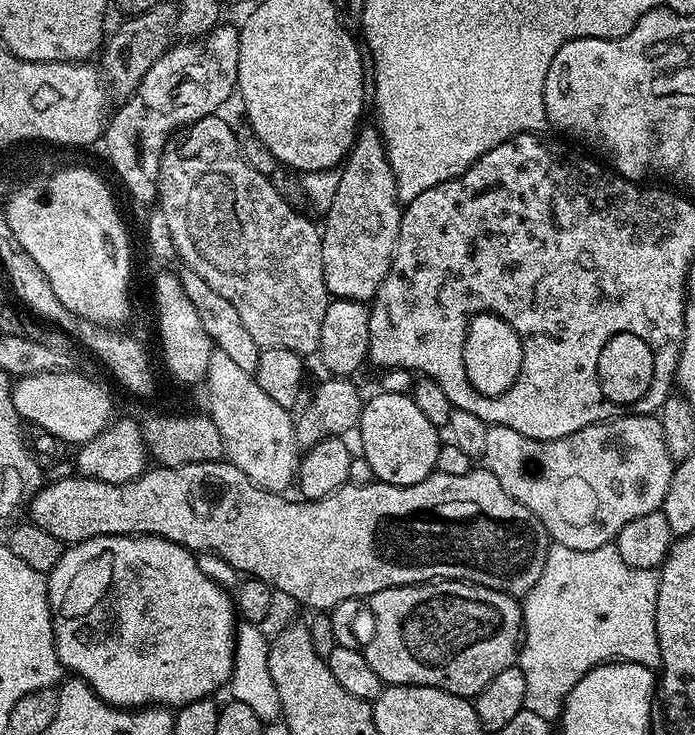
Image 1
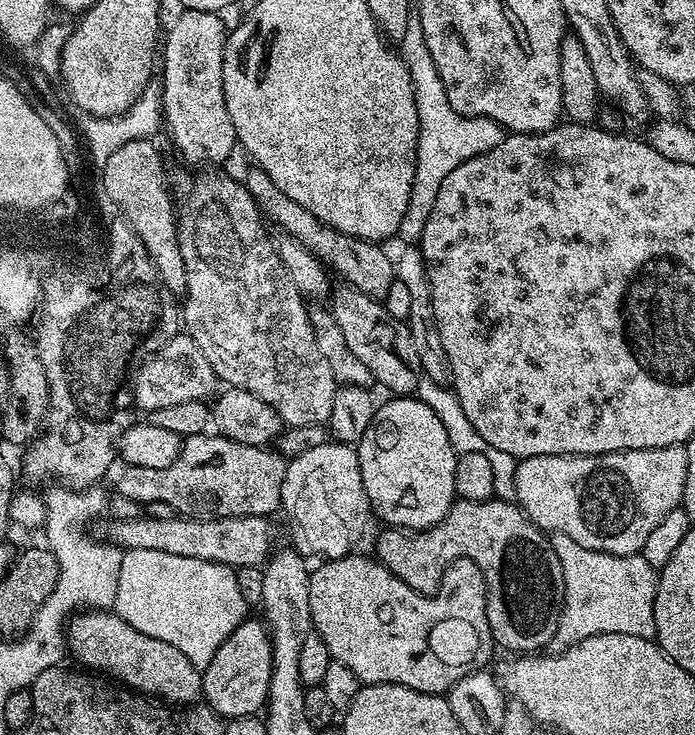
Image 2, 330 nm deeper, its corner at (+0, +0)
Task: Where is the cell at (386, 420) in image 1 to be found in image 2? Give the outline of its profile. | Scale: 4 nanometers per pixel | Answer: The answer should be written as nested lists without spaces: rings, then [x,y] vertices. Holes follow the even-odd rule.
[[[400,394],[395,398],[388,398],[383,405],[377,407],[376,412],[372,416],[370,426],[366,426],[366,434],[362,434],[360,443],[355,445],[358,456],[358,462],[361,464],[362,484],[365,486],[366,498],[369,499],[371,511],[380,520],[385,520],[385,525],[399,528],[401,530],[423,530],[433,528],[438,522],[442,522],[442,518],[451,510],[454,501],[457,499],[454,490],[454,466],[456,465],[456,457],[458,453],[450,446],[450,438],[446,438],[446,426],[442,426],[442,422],[438,422],[438,414],[434,414],[434,410],[430,410],[430,406],[426,406],[426,402],[422,402],[418,398],[413,398],[408,394]]]

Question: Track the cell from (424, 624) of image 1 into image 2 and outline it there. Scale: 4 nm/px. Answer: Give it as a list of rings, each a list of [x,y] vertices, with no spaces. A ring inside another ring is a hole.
[[[349,554],[339,557],[337,560],[326,560],[317,563],[315,565],[317,568],[313,567],[311,569],[308,577],[308,585],[310,586],[310,618],[312,619],[314,631],[320,635],[322,642],[326,642],[326,650],[330,650],[333,661],[346,666],[346,670],[354,670],[354,674],[360,679],[361,685],[397,684],[398,686],[406,686],[410,690],[418,690],[419,692],[444,694],[447,693],[448,689],[455,686],[459,680],[466,678],[472,672],[481,671],[487,665],[484,663],[492,656],[494,641],[492,639],[488,615],[486,614],[488,587],[486,586],[486,578],[482,574],[478,562],[474,562],[470,558],[458,558],[454,562],[450,562],[450,566],[442,574],[440,588],[435,594],[421,596],[420,593],[415,592],[410,586],[406,586],[406,582],[398,579],[385,564],[380,563],[379,559],[373,558],[371,555],[369,555],[370,557],[356,555]]]

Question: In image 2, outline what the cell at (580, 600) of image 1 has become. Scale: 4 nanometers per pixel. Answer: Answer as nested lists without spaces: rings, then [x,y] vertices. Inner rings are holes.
[[[555,534],[550,543],[554,554],[558,554],[558,562],[564,571],[564,609],[560,612],[560,621],[554,641],[557,649],[563,650],[572,644],[582,642],[598,634],[634,634],[638,638],[653,639],[656,634],[654,626],[654,598],[656,597],[657,569],[646,562],[639,554],[635,556],[615,556],[605,552],[595,552],[589,548],[578,546],[574,538],[566,538],[566,534]]]

